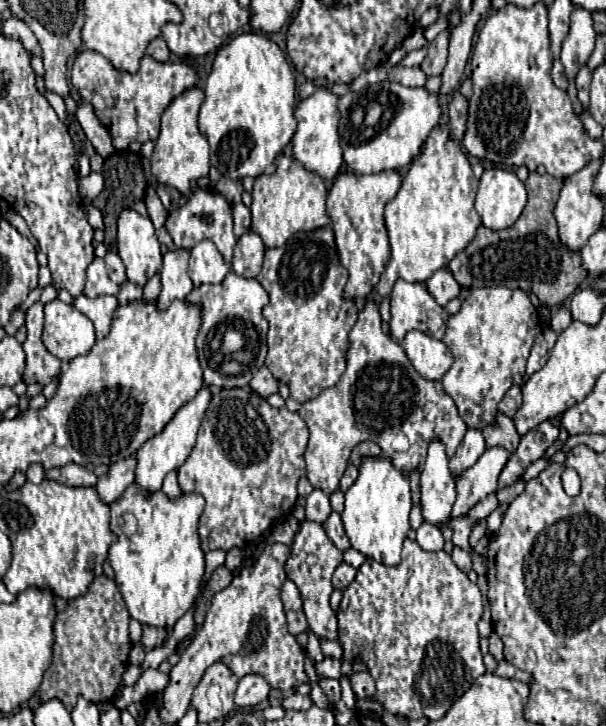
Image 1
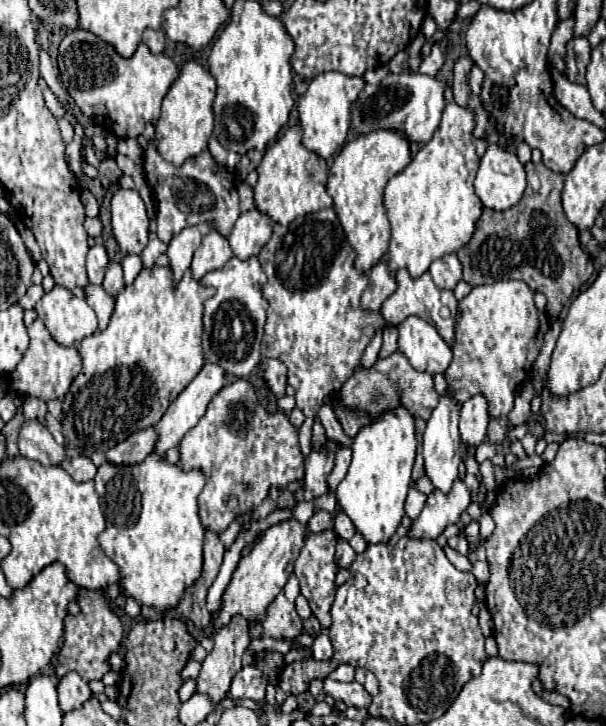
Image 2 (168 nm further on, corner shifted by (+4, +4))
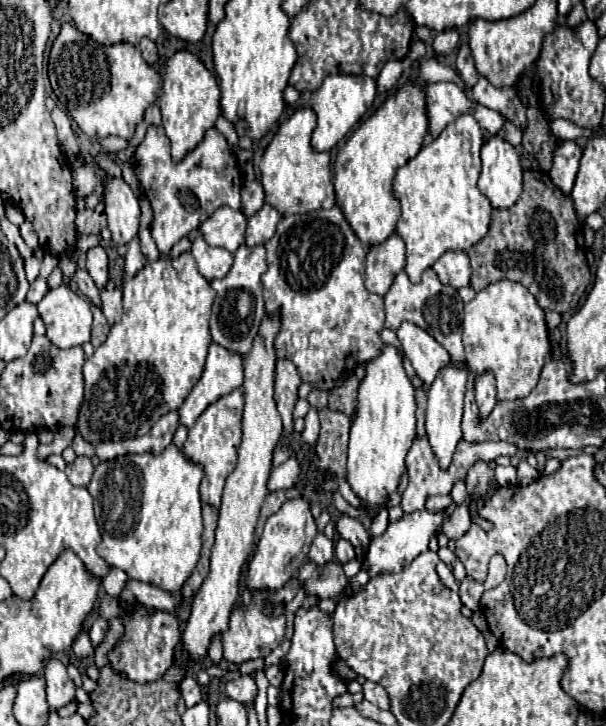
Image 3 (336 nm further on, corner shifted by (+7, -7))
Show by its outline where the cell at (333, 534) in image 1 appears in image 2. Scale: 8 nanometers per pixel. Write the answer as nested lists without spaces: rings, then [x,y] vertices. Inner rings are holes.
[[[338,511],[334,517],[334,531],[340,539],[352,539],[352,535],[356,533],[356,527],[344,511]]]

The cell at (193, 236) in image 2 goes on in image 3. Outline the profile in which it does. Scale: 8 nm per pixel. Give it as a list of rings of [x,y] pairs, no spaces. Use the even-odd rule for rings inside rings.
[[[223,206],[217,212],[213,212],[213,216],[209,216],[209,220],[205,220],[205,224],[199,226],[199,230],[209,246],[221,246],[229,252],[235,252],[239,244],[243,244],[245,224],[247,218],[241,210],[235,212]]]

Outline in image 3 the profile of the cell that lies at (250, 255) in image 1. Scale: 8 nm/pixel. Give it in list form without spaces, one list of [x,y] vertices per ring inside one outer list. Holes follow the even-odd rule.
[[[265,204],[255,216],[251,216],[247,220],[247,230],[245,230],[245,246],[253,248],[257,244],[265,244],[273,232],[277,222],[281,220],[279,212],[275,208],[271,208],[269,204]]]

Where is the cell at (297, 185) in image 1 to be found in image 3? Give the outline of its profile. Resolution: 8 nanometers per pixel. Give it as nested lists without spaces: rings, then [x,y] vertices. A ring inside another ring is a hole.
[[[309,108],[297,110],[287,122],[279,126],[261,160],[261,184],[265,188],[265,204],[277,208],[281,216],[297,212],[329,210],[335,206],[335,192],[331,184],[329,152],[313,152],[309,140],[315,128],[315,114]]]

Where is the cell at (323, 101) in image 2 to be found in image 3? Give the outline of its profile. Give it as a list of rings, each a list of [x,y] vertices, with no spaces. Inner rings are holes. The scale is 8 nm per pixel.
[[[327,76],[323,84],[313,92],[309,100],[309,108],[317,116],[317,126],[311,136],[311,146],[315,152],[329,152],[333,146],[337,146],[339,140],[343,140],[351,128],[361,120],[361,116],[373,106],[375,100],[375,80],[367,76]]]

